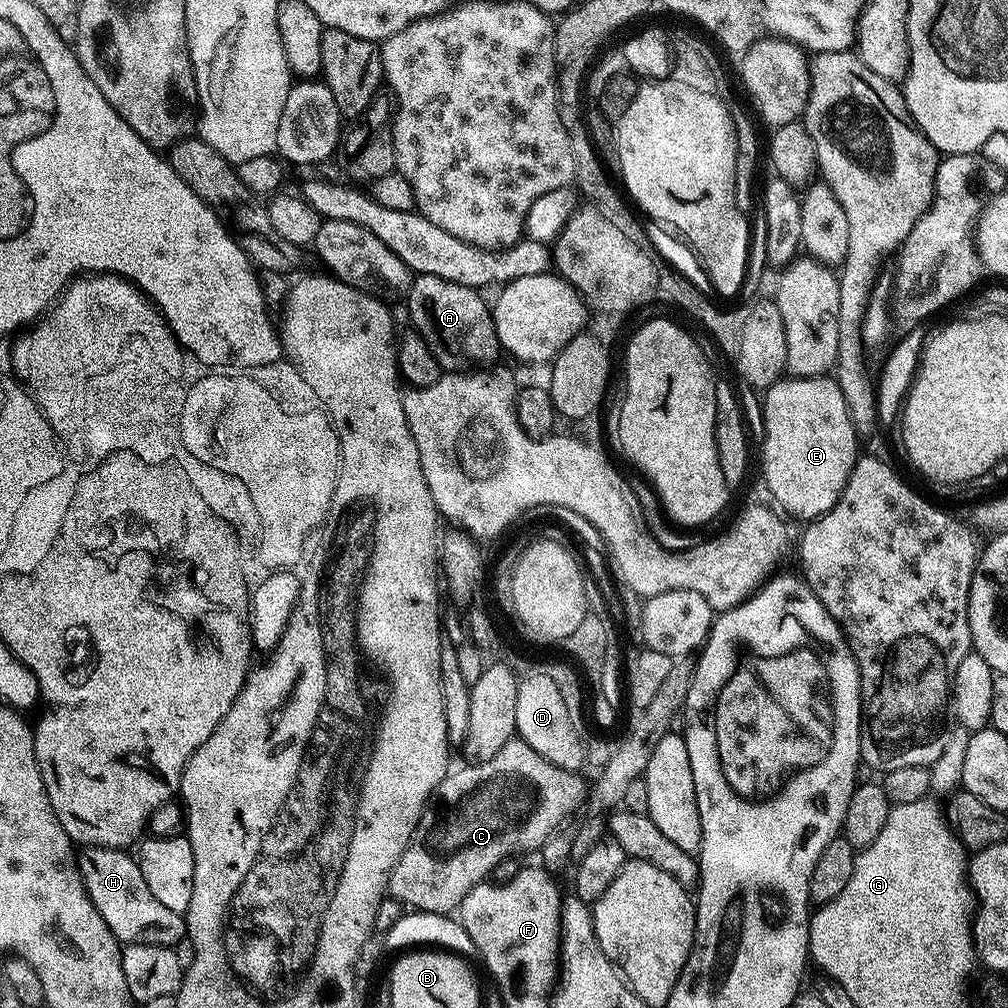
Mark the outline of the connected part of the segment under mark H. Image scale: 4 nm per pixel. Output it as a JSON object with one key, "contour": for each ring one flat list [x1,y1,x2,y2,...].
{"contour":[[94,844,91,846,84,846,79,849,76,857,76,866,80,871,80,877,84,883,86,894,90,898,90,902,94,902,94,906,98,910,98,914,102,914,102,918,106,918,106,926,110,926,110,930,116,935,117,940,121,945,127,946,129,944,153,944,154,946,166,946,167,948,179,945,179,940,182,941,186,936,186,920,183,915,174,910,170,910,166,906,162,906,162,902,158,902,158,898,154,898,154,893,150,891,150,886,146,886,146,878,142,878,142,870,140,869,139,859,135,855,127,856,129,853,122,848,104,848,101,844]]}

